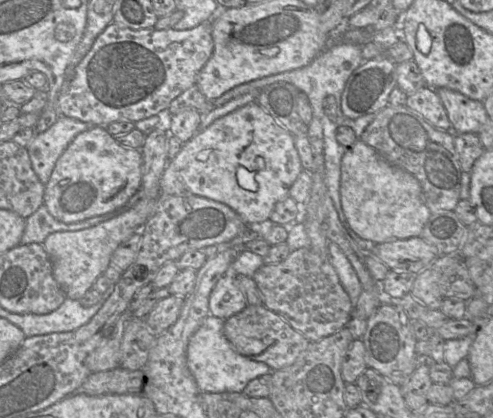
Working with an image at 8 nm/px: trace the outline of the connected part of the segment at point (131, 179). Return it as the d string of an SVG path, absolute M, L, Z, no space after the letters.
M91 126L79 133L57 160L45 185L44 205L61 222L80 222L125 205L140 189L141 178L140 149L124 148L109 134L106 127Z

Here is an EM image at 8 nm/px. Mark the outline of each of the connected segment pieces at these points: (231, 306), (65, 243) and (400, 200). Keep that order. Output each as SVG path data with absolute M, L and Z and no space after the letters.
M229 271L218 280L211 291L209 314L221 319L227 319L242 311L247 305L235 274Z
M139 199L129 210L95 226L77 231L53 232L47 236L42 245L52 263L54 278L67 298L80 300L92 288L96 279L103 275L104 271L110 266L110 259L114 250L133 233L141 230L152 215L156 203L157 199Z
M361 139L347 148L342 157L340 197L351 229L361 238L376 244L420 236L432 214L419 180L387 162Z

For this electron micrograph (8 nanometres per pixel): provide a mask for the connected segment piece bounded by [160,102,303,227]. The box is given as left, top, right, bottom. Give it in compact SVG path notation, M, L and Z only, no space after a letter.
M248 103L183 143L164 169L160 194L193 194L224 203L248 226L270 222L275 204L290 197L290 187L303 171L294 138L258 103Z

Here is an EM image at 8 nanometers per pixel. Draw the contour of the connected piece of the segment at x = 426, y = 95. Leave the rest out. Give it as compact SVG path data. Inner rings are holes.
M425 86L409 94L406 106L421 114L429 123L443 131L452 131L444 105L435 89Z

